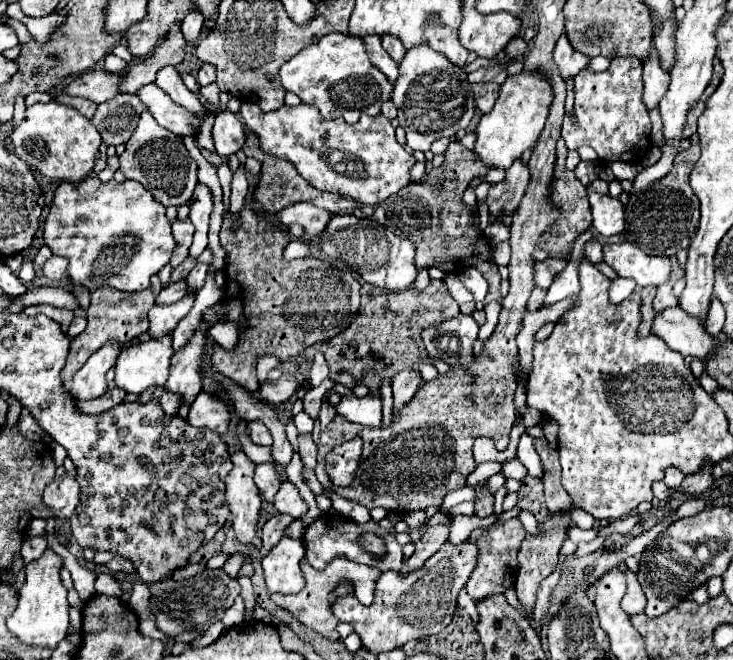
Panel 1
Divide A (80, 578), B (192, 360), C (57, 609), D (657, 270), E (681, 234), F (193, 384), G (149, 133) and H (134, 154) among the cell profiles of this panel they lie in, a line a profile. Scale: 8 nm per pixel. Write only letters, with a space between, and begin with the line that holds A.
A
B F
C
D
E
G H

